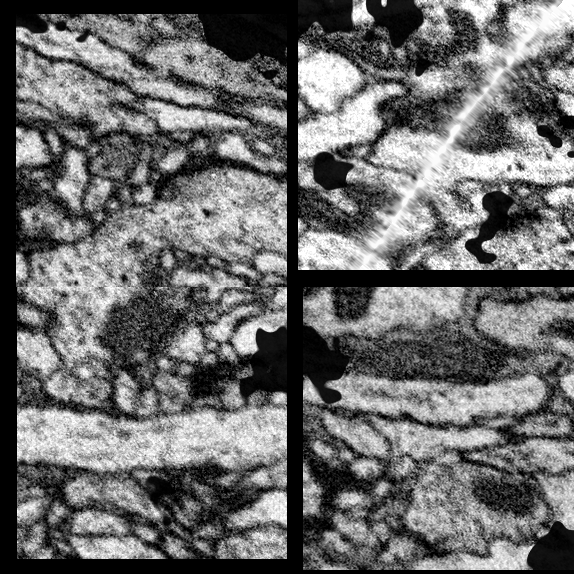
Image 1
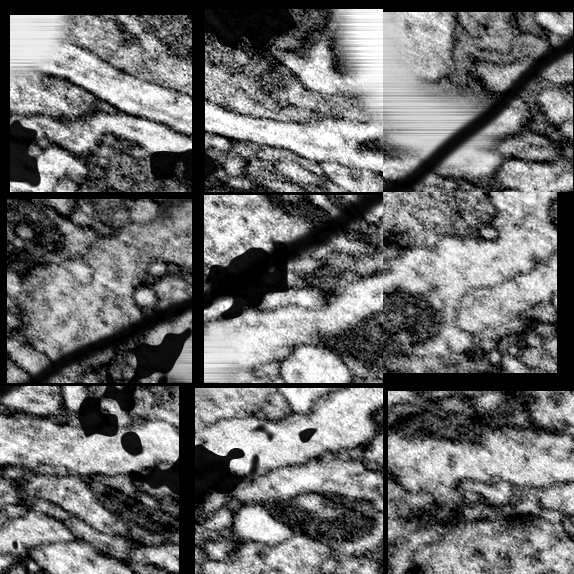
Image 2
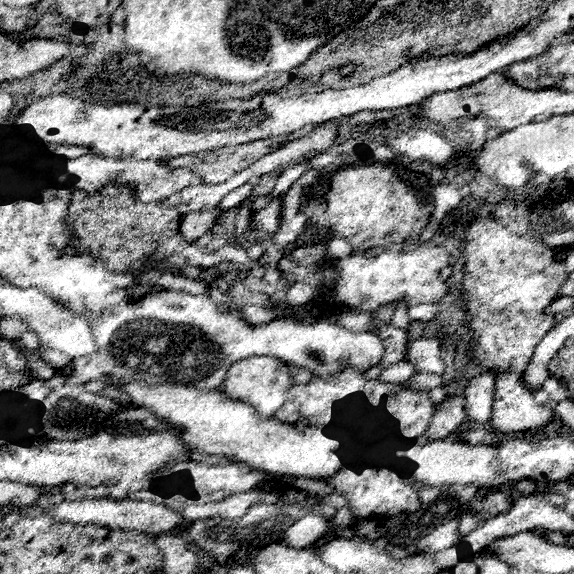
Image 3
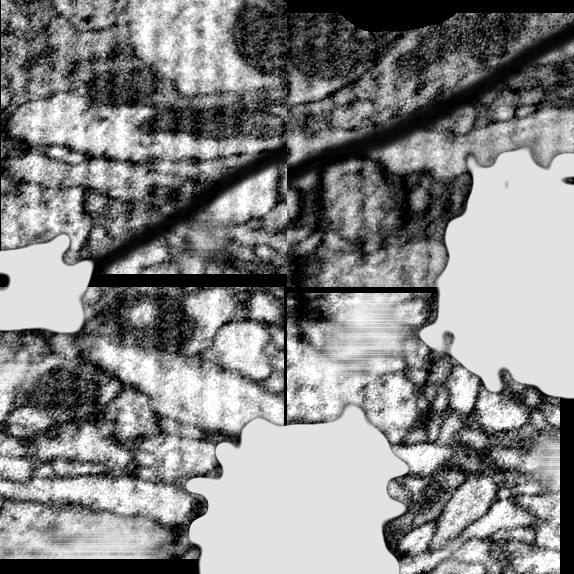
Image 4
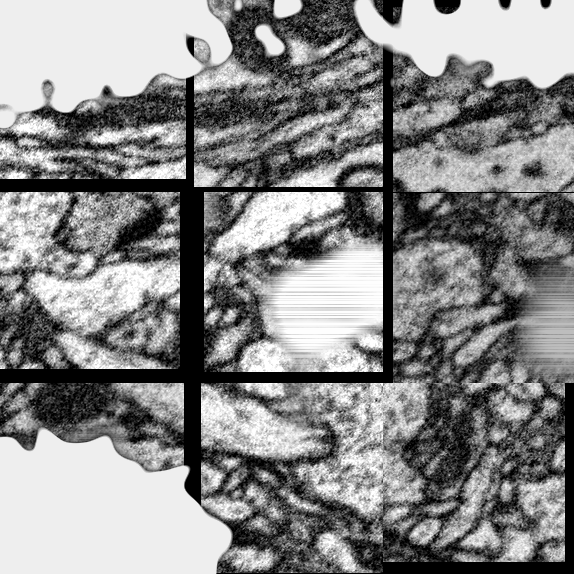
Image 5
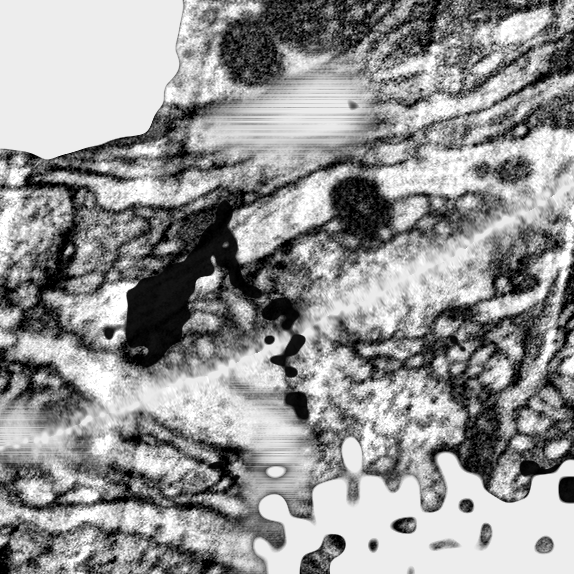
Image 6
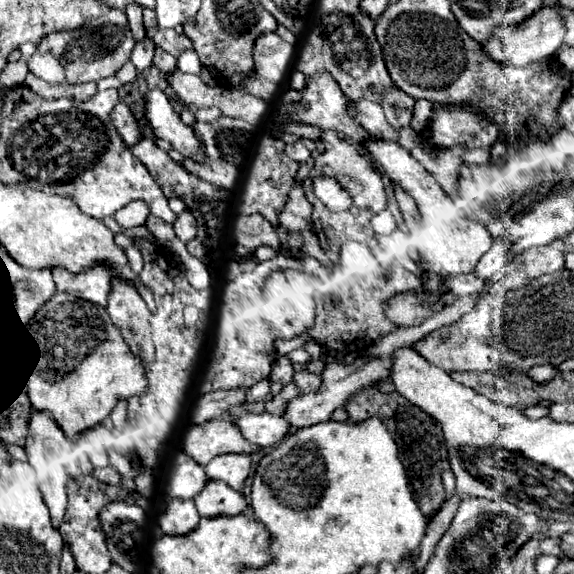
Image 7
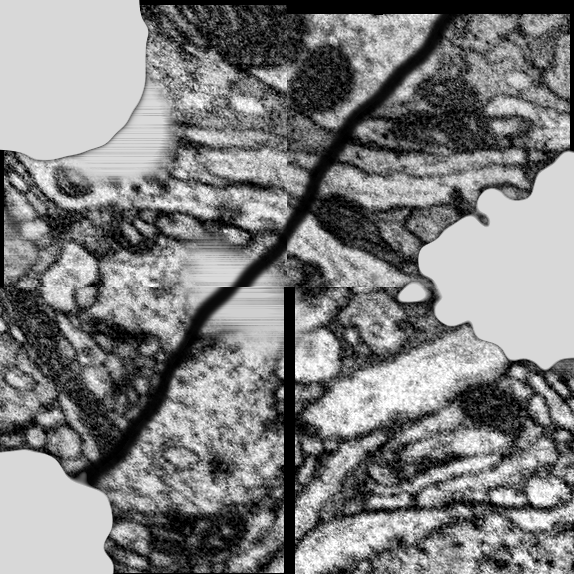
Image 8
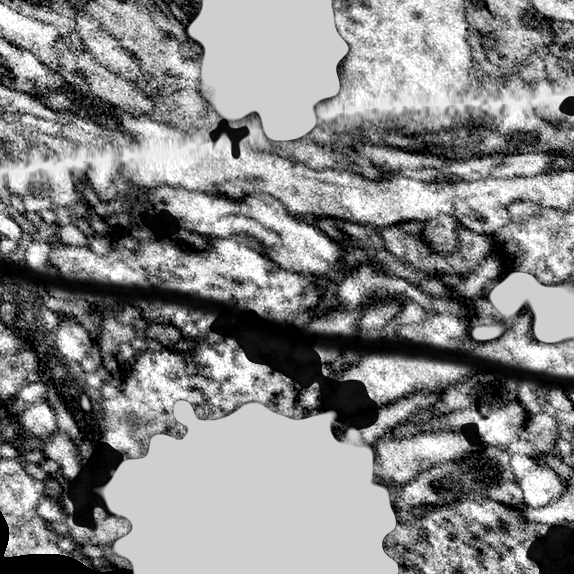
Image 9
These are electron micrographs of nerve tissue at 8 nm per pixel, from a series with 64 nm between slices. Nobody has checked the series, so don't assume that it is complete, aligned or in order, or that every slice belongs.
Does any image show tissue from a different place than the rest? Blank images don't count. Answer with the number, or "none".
7

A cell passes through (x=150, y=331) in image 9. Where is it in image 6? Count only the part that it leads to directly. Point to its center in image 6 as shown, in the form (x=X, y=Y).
(x=402, y=350)

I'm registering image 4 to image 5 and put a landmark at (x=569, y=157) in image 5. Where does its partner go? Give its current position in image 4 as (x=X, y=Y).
(x=549, y=147)

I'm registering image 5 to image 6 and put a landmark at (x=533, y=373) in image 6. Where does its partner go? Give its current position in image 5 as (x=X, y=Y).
(x=533, y=378)

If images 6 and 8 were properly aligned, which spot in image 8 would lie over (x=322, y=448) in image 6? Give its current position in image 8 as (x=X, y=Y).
(x=245, y=442)

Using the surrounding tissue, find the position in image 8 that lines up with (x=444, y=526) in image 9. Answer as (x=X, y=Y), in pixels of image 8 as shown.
(x=448, y=535)

